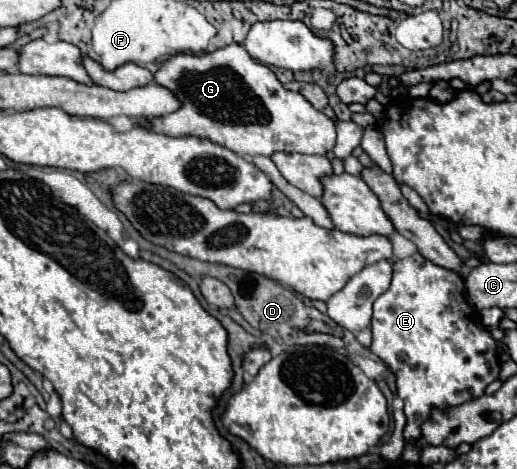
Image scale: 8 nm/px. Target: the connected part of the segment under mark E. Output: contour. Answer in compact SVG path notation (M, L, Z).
M413 254L393 264L393 282L389 290L381 294L373 304L371 330L371 352L377 354L395 374L399 398L403 398L405 402L407 424L403 436L407 442L415 440L421 434L419 424L429 418L431 406L445 410L449 406L457 406L471 398L477 398L485 392L487 384L491 384L501 372L501 362L497 358L493 338L479 324L475 310L465 302L463 278L457 272L435 266L419 254Z

